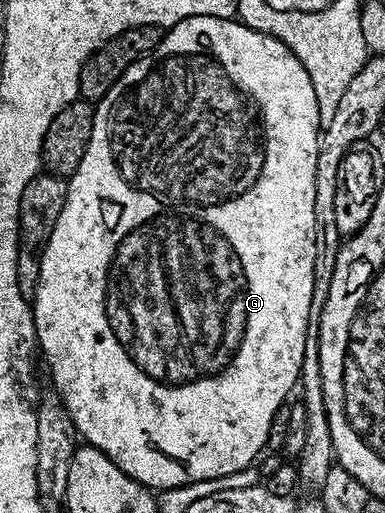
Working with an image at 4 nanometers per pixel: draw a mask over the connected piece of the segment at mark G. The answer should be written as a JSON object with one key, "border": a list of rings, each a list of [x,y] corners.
{"border":[[[191,16],[182,22],[172,25],[160,37],[160,45],[146,58],[134,62],[110,86],[108,93],[101,100],[95,101],[96,113],[92,123],[90,142],[86,146],[86,154],[82,154],[82,162],[78,170],[68,180],[66,202],[62,206],[62,214],[58,214],[58,222],[54,222],[54,230],[50,238],[44,241],[40,253],[40,281],[36,287],[36,295],[31,301],[32,317],[36,327],[36,342],[42,353],[42,360],[48,363],[52,371],[51,387],[59,392],[70,418],[74,422],[77,433],[84,436],[91,447],[102,450],[130,478],[134,478],[149,490],[184,487],[196,480],[218,479],[223,481],[243,468],[248,468],[256,460],[260,451],[265,451],[270,434],[270,422],[274,422],[274,414],[285,407],[288,395],[297,387],[301,368],[304,362],[304,351],[310,337],[308,319],[313,319],[312,295],[314,294],[314,174],[318,166],[320,153],[320,134],[322,125],[318,114],[318,98],[314,98],[314,86],[310,82],[310,74],[306,74],[306,66],[302,66],[299,58],[278,38],[269,32],[259,32],[250,26],[240,23],[239,19],[223,20],[217,16]]]}

